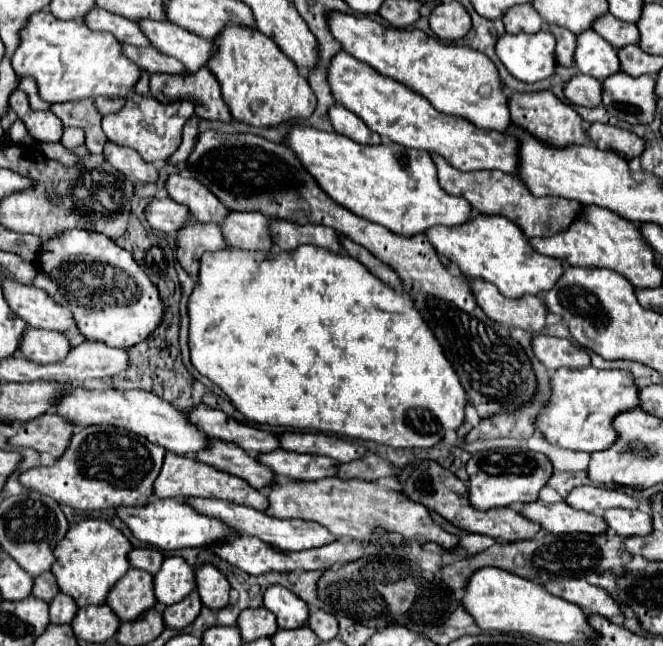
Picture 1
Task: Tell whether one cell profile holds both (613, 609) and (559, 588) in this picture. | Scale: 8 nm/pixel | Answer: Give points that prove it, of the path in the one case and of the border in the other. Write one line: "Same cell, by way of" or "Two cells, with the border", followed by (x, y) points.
Same cell, by way of (599, 602), (586, 589), (571, 586), (565, 583)

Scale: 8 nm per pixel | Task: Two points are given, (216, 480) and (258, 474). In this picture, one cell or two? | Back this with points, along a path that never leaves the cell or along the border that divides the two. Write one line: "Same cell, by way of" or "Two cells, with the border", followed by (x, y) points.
Two cells, with the border (193, 455), (201, 463), (210, 465), (229, 475), (236, 475), (247, 481), (251, 487), (265, 491)

